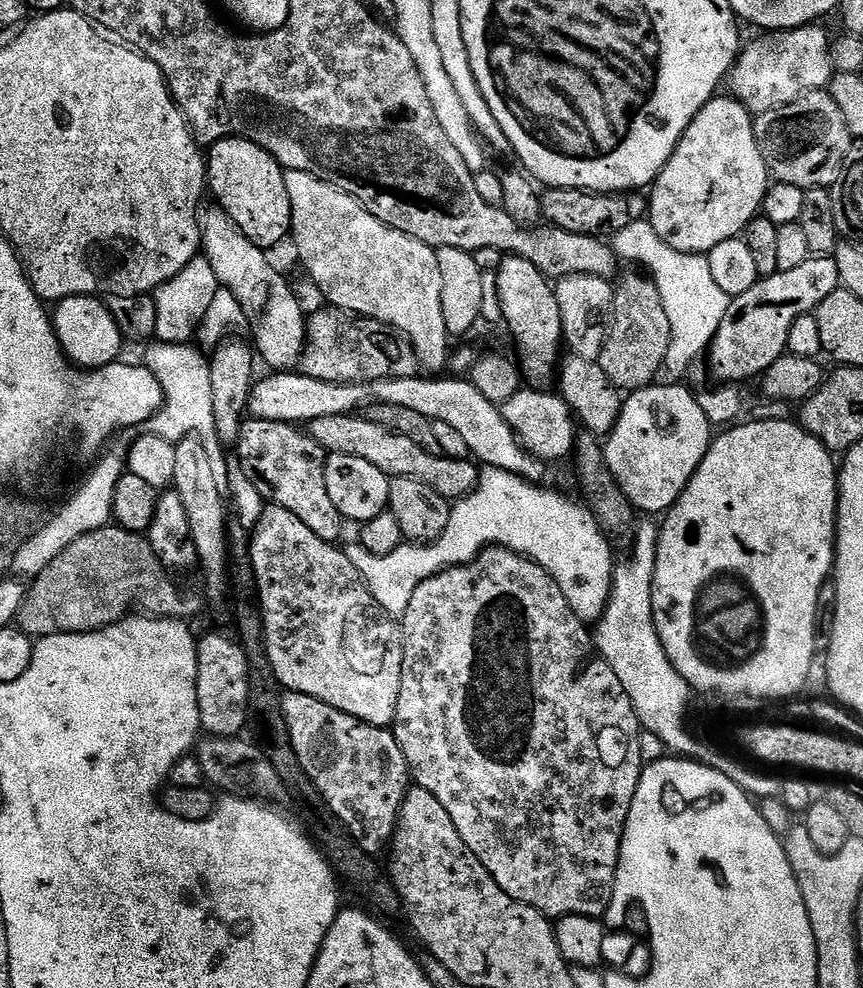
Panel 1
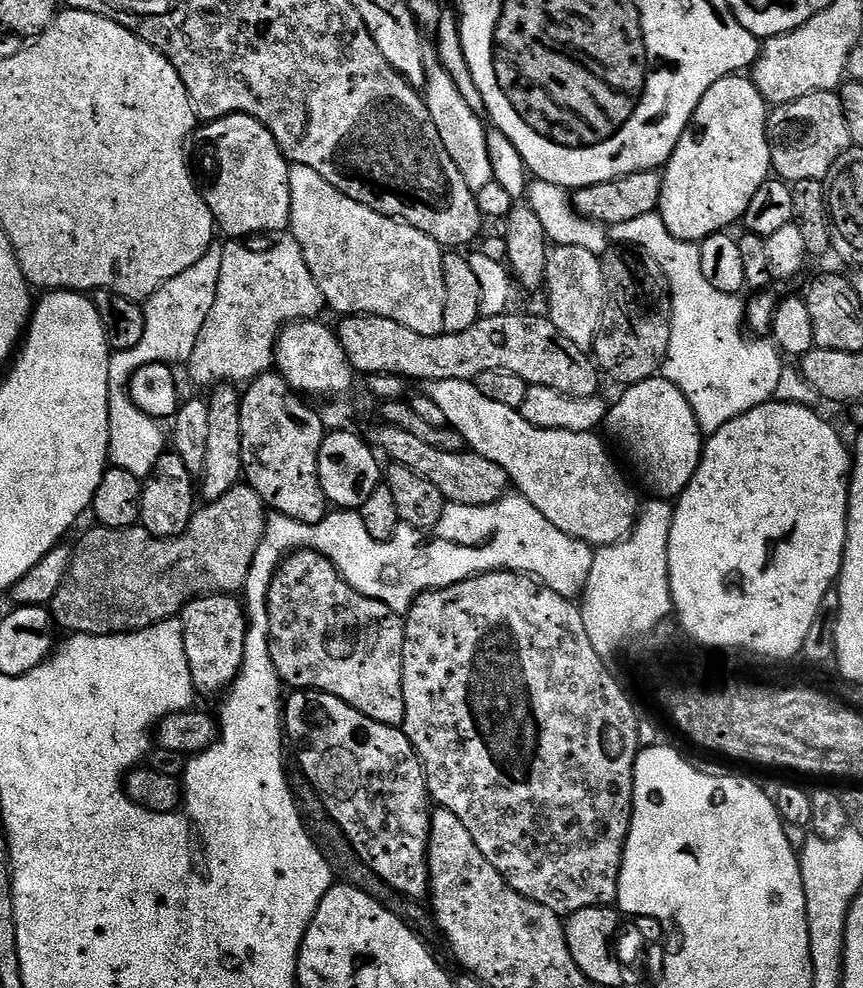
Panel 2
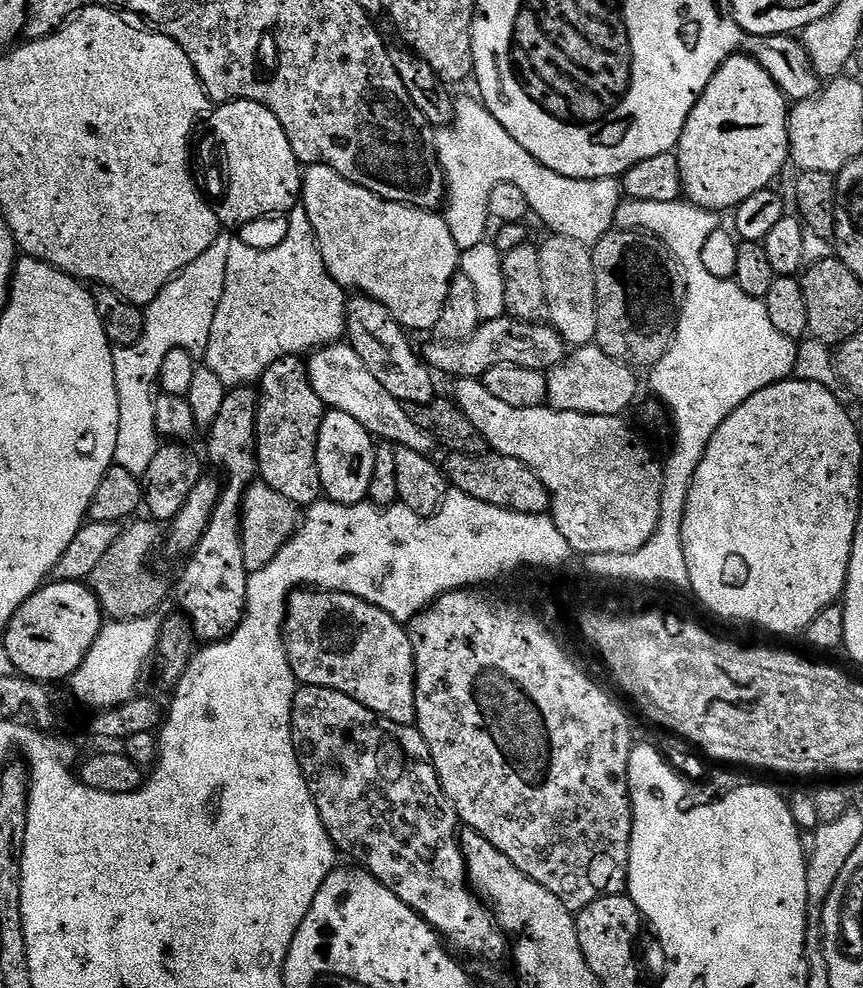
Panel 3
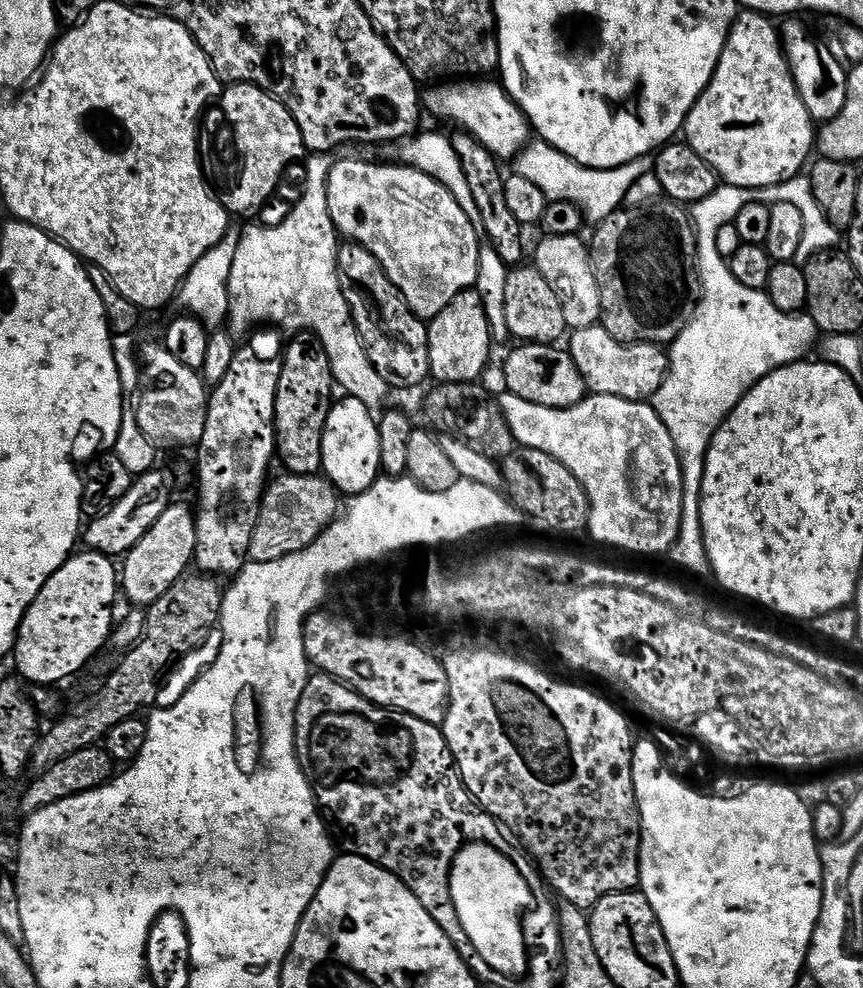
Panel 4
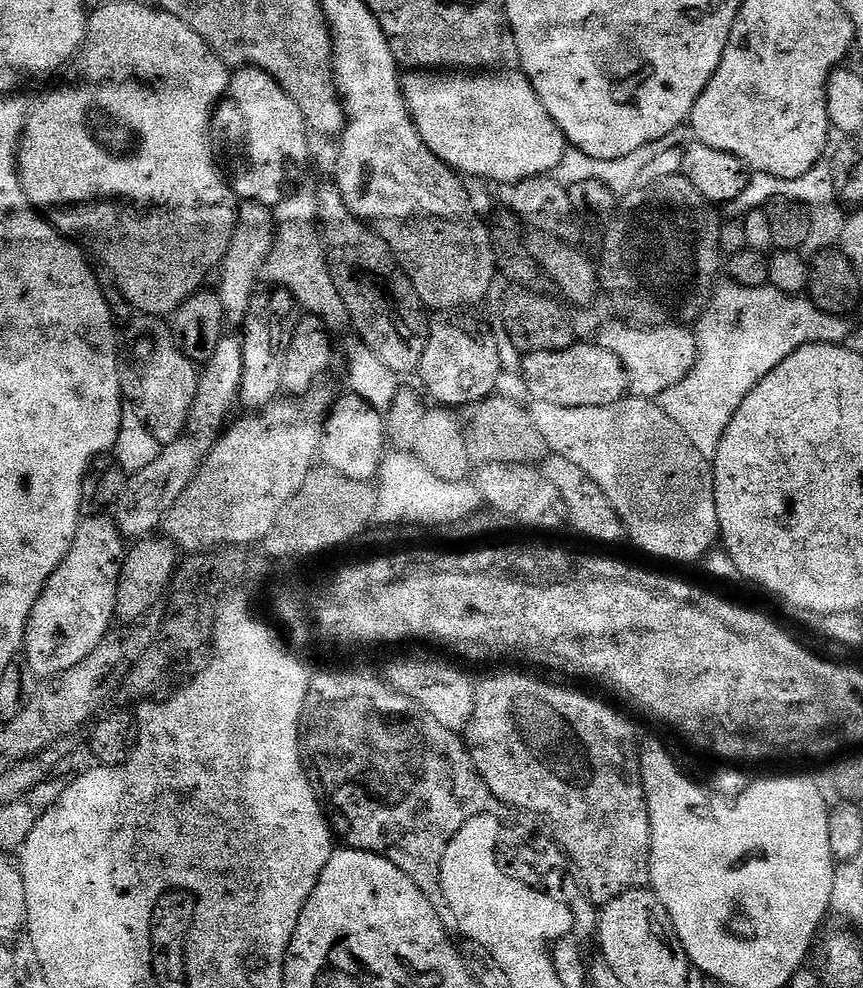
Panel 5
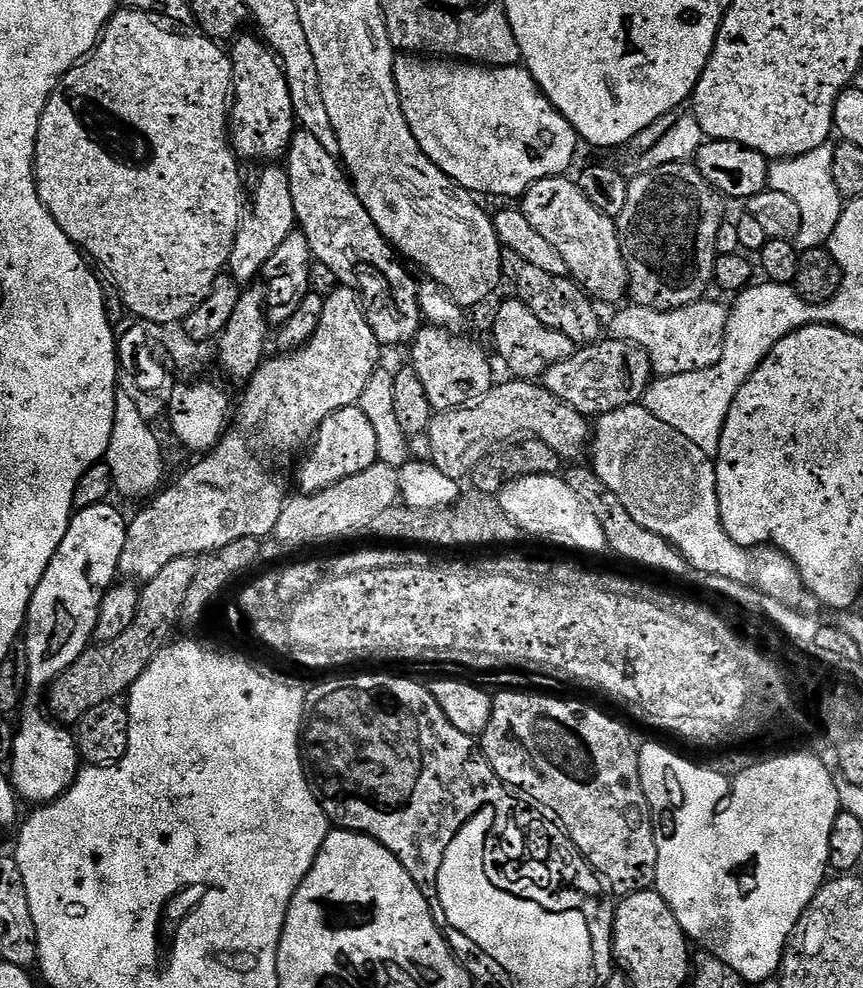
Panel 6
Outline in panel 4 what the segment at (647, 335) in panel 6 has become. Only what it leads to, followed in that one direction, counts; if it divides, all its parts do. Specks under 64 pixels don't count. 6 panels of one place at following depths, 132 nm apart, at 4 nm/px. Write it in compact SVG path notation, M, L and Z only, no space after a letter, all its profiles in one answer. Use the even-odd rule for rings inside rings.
M602 326L577 328L571 336L567 341L566 351L574 358L574 366L578 366L584 387L589 393L648 402L666 378L668 352L659 344L623 344Z

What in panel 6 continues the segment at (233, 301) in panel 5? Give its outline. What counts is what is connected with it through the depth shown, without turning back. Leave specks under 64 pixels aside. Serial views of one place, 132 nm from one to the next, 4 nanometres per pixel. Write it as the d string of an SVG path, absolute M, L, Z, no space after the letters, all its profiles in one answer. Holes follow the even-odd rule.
M268 166L249 191L241 211L238 234L228 259L228 272L242 286L253 283L264 270L274 252L296 228L294 202L290 193L289 176L280 166Z

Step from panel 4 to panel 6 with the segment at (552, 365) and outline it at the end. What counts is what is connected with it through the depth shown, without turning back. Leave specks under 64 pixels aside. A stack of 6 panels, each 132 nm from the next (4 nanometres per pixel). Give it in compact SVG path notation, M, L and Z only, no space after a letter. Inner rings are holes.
M601 339L595 344L577 347L576 353L546 370L542 383L554 398L574 406L574 410L589 418L599 418L607 412L639 404L644 391L654 379L652 363L637 344L625 344L623 340Z

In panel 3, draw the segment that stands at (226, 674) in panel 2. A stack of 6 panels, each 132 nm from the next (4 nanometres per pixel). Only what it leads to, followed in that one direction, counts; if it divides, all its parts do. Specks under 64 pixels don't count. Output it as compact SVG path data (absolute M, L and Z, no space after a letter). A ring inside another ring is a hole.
M255 387L229 388L226 402L222 402L218 418L207 429L208 456L216 468L224 471L218 506L214 506L214 518L202 534L195 552L187 557L188 565L180 576L180 585L175 585L174 596L180 599L179 611L188 617L197 641L215 642L226 640L244 619L248 601L248 577L242 538L240 514L244 510L244 495L258 476L256 467L256 415L258 392Z

